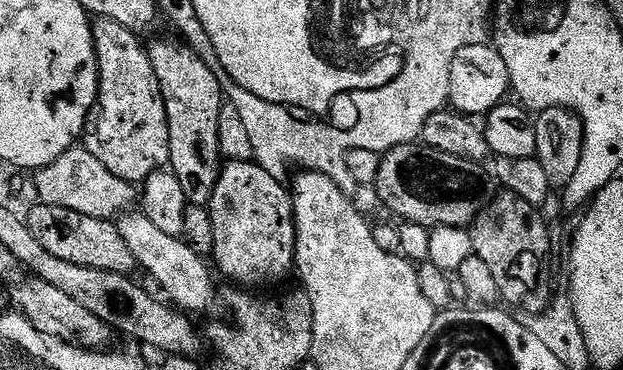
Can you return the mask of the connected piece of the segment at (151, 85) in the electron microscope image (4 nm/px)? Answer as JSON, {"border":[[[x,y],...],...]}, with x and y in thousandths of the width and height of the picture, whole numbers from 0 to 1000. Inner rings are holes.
{"border":[[[149,49],[148,97],[157,154],[161,254],[151,341],[138,365],[138,395],[151,424],[157,424],[157,435],[164,435],[164,446],[170,446],[170,457],[177,457],[177,468],[183,468],[183,478],[225,500],[249,462],[265,459],[271,449],[273,349],[254,208],[247,197],[236,124],[230,114],[225,119],[226,97],[202,78],[202,68]]]}

